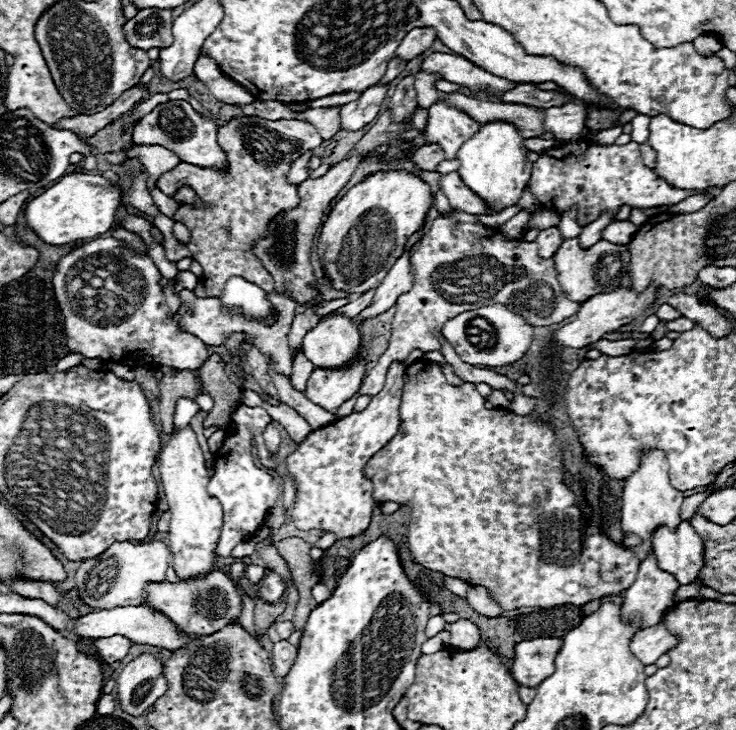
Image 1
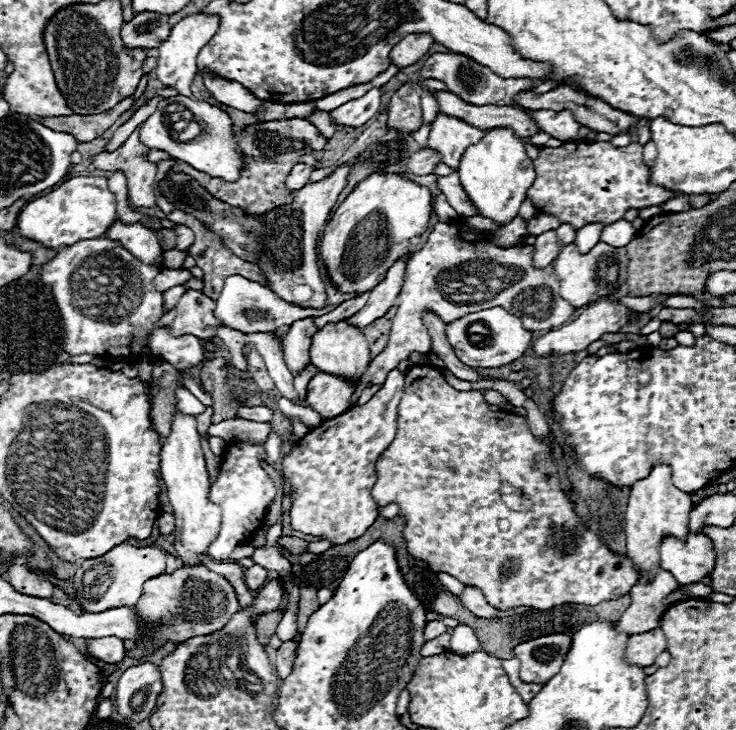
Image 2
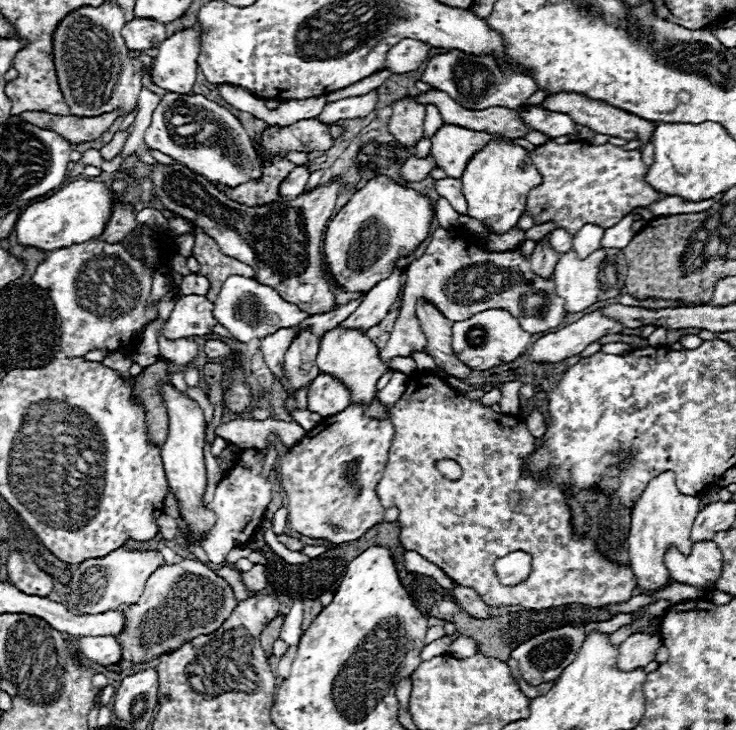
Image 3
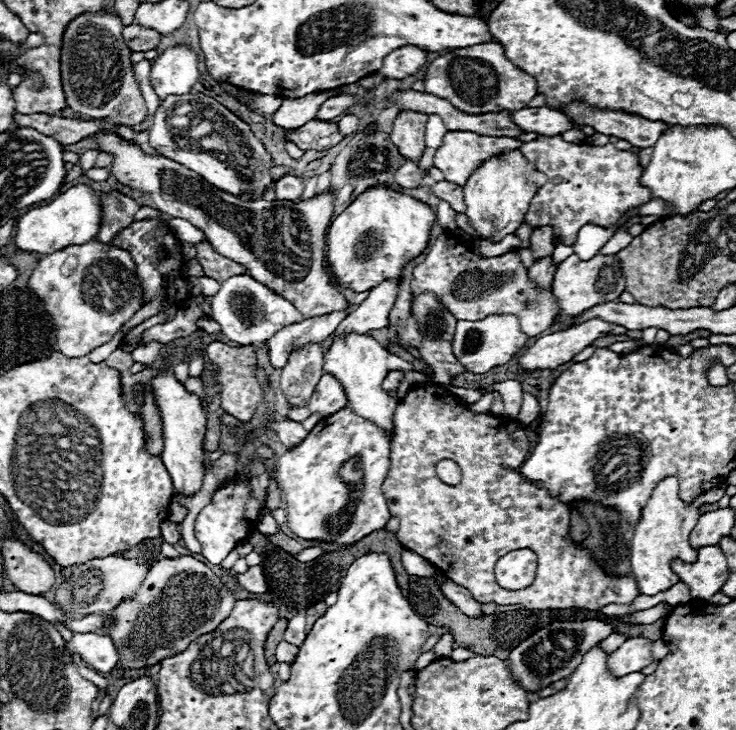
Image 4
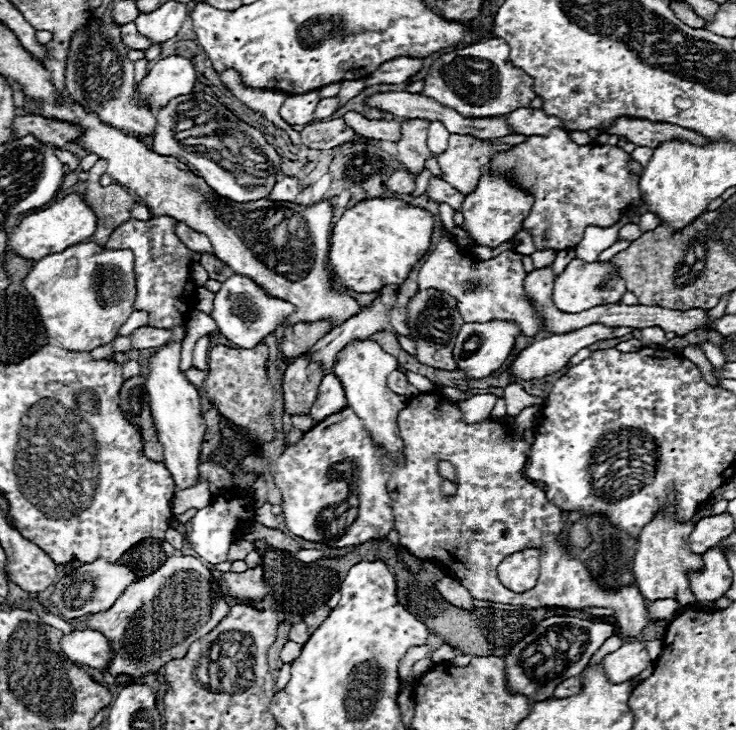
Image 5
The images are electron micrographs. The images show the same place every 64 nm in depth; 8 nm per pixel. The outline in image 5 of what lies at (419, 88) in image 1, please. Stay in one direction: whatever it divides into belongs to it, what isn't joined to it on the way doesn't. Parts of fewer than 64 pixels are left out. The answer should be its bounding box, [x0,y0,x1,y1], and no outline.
[428,122,450,156]

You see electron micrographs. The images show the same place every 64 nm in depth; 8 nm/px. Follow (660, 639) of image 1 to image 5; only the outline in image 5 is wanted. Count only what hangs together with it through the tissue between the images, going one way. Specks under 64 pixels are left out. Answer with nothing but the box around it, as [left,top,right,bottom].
[602,642,652,684]

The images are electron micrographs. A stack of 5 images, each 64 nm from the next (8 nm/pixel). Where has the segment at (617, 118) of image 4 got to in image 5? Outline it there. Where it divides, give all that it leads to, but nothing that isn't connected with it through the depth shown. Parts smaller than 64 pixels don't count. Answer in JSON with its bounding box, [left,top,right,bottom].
[608,120,706,148]

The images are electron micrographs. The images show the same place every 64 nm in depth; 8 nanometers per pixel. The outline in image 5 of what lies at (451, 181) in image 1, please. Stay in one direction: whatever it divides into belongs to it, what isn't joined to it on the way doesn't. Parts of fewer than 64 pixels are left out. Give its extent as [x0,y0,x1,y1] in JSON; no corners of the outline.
[426,176,464,210]

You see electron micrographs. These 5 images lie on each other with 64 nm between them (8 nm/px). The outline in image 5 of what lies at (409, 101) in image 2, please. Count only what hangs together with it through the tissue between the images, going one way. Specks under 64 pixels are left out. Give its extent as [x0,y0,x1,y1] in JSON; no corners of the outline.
[398,120,432,176]

